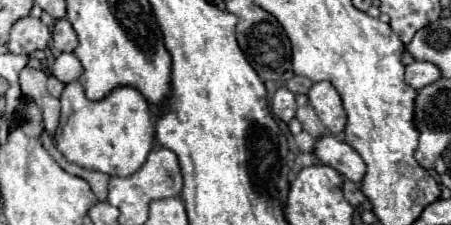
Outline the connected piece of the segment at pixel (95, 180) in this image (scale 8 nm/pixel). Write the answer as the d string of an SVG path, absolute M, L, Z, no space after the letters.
M46 132L42 134L42 142L44 142L46 150L50 152L50 156L52 156L52 158L54 158L54 160L56 160L56 162L66 170L66 172L84 178L84 180L90 184L90 188L92 188L92 192L96 194L96 198L98 198L100 202L106 202L106 198L108 198L108 180L110 180L108 174L94 172L94 170L86 170L86 168L80 168L80 166L76 166L76 164L70 164L68 160L64 160L64 156L62 156L54 146L52 146L50 136L48 136Z

